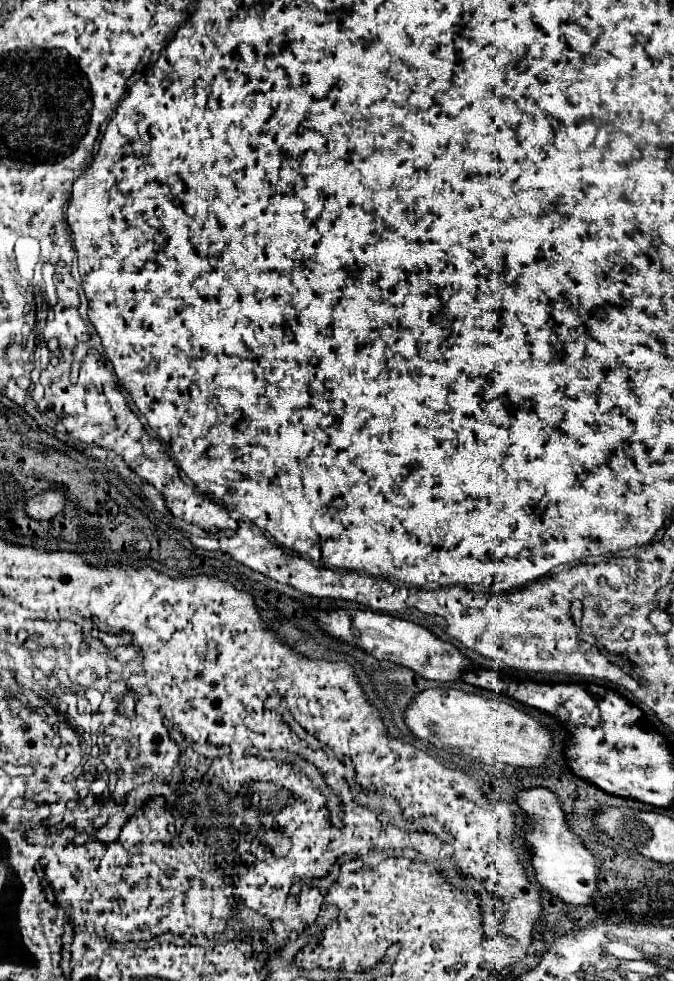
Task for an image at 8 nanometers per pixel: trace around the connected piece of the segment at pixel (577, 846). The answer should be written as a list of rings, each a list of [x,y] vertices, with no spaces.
[[[525,789],[515,795],[515,803],[527,817],[529,829],[525,831],[525,839],[531,845],[531,865],[535,869],[537,883],[547,889],[551,895],[559,897],[571,905],[585,905],[593,901],[597,893],[597,857],[591,855],[585,845],[579,841],[575,833],[569,831],[565,821],[565,813],[559,807],[557,795],[549,789]]]

